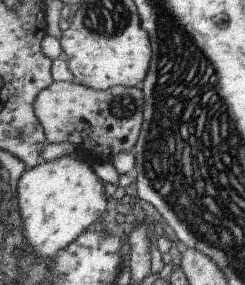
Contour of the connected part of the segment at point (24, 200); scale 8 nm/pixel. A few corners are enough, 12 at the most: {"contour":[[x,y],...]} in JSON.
{"contour":[[95,164],[26,169],[18,204],[36,260],[55,259],[108,208]]}

